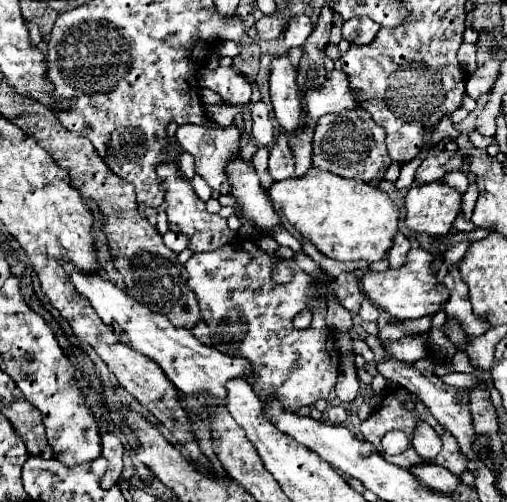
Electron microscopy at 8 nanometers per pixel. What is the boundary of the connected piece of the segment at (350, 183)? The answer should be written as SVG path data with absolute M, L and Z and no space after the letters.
M315 167L301 179L291 177L273 183L269 197L281 205L283 215L305 239L309 239L323 255L337 261L381 261L393 245L393 235L399 231L399 207L385 191L367 185L365 181L343 179Z

